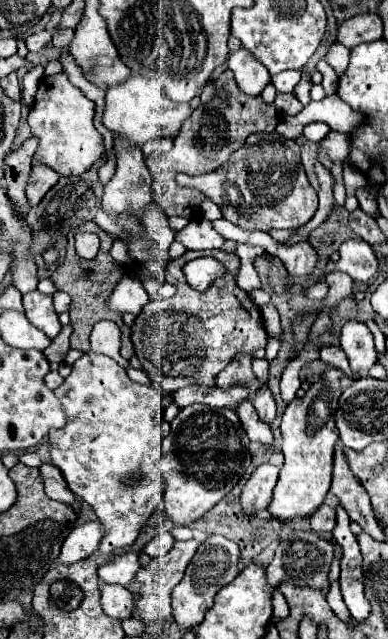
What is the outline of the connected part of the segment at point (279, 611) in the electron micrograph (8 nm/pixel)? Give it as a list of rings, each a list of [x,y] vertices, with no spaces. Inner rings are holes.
[[[275,589],[273,591],[273,623],[275,621],[279,621],[279,619],[285,619],[289,615],[289,605],[285,603],[285,599],[283,599],[283,595]]]

